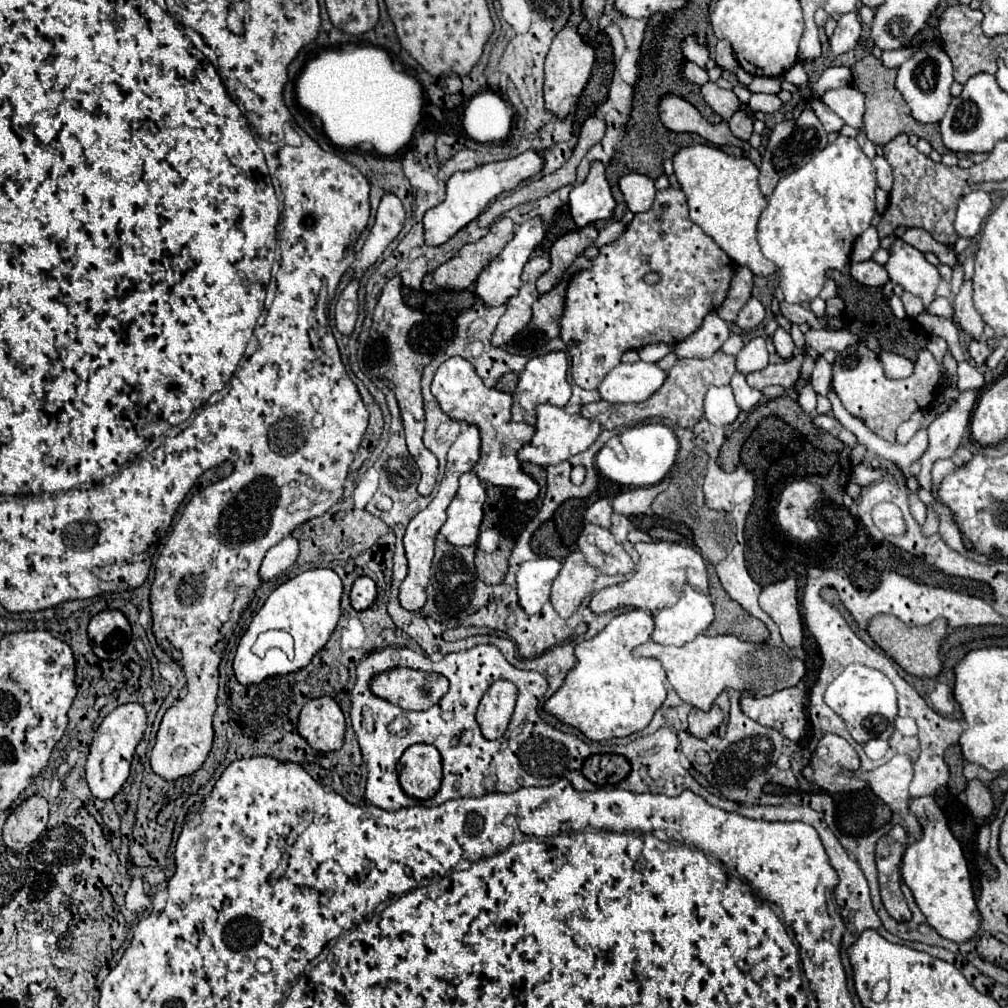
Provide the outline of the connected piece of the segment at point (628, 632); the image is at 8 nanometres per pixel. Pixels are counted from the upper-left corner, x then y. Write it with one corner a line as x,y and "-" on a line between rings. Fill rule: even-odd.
632,610
612,618
594,638
576,644
576,666
570,668
564,684
544,702
544,710
560,722
574,726
590,740
624,738
644,730
666,700
666,672
662,664
632,656
634,648
650,640
652,630
652,614
-
624,616
626,620
622,620

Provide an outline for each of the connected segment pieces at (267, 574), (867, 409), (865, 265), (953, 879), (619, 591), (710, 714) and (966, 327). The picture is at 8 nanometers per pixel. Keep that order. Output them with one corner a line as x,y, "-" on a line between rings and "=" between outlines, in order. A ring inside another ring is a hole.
288,536
266,552
262,566
258,570
260,580
266,582
266,580
272,580
274,576
282,574
288,566
292,566
296,562
296,558
298,558
298,542
292,536
=
850,346
838,352
834,360
834,378
832,388
838,394
842,406
858,416
876,436
886,442
896,442
896,428
908,420
908,416
916,410
930,408
932,390
936,390
940,378
940,364
932,358
932,354
924,348
920,350
920,358
916,360
916,370
910,378
892,380
884,376
882,362
878,356
866,346
=
872,260
852,264
850,274
852,274
852,278
856,278
860,284
866,284
866,286
884,286
890,280
884,266
876,264
=
932,796
914,798
910,802
910,812
918,818
922,826
922,838
910,844
904,850
900,862
900,874
906,886
912,890
912,896
926,916
928,924
946,940
966,942
970,940
980,926
978,908
974,902
974,892
970,884
970,872
966,858
958,840
952,836
942,810
936,806
=
640,542
634,548
640,554
640,564
638,564
636,572
618,586
610,586
600,592
594,592
592,600
590,600
590,610
594,614
604,614
604,612
608,612
612,608
620,608
620,606
632,606
632,608
640,608
640,610
662,610
670,604
676,604
676,600
682,592
682,586
686,582
694,590
708,594
706,566
704,566
702,556
694,548
678,544
678,542
650,542
650,544
=
716,704
708,712
692,708
692,712
688,714
688,732
696,738
706,738
722,724
722,720
724,714
=
964,282
960,292
954,296
954,314
958,320
958,326
972,338
980,340
984,332
984,322
980,314
972,306
972,284

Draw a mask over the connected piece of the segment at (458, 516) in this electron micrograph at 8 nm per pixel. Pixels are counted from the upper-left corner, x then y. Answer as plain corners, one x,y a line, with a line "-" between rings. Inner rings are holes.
474,472
460,476
460,488
450,502
446,514
448,520
440,528
440,534
452,546
472,546
478,540
482,522
482,508
486,498
486,486

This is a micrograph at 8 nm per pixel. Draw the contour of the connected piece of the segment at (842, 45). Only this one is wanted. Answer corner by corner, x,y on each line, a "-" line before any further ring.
856,12
842,14
834,34
830,36
830,48
836,54
848,52
848,50
852,50
856,46
858,38
860,38
860,20
858,20
858,14

